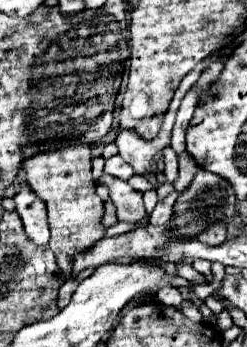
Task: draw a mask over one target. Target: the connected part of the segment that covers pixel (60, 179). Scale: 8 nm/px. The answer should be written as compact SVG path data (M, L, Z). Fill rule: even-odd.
M76 143L62 147L60 151L34 155L24 161L24 171L32 191L36 191L36 195L46 201L52 231L50 249L56 255L56 265L62 271L64 279L70 279L74 255L78 255L80 251L88 251L106 235L106 227L102 225L104 203L96 195L96 183L92 179L90 147Z

